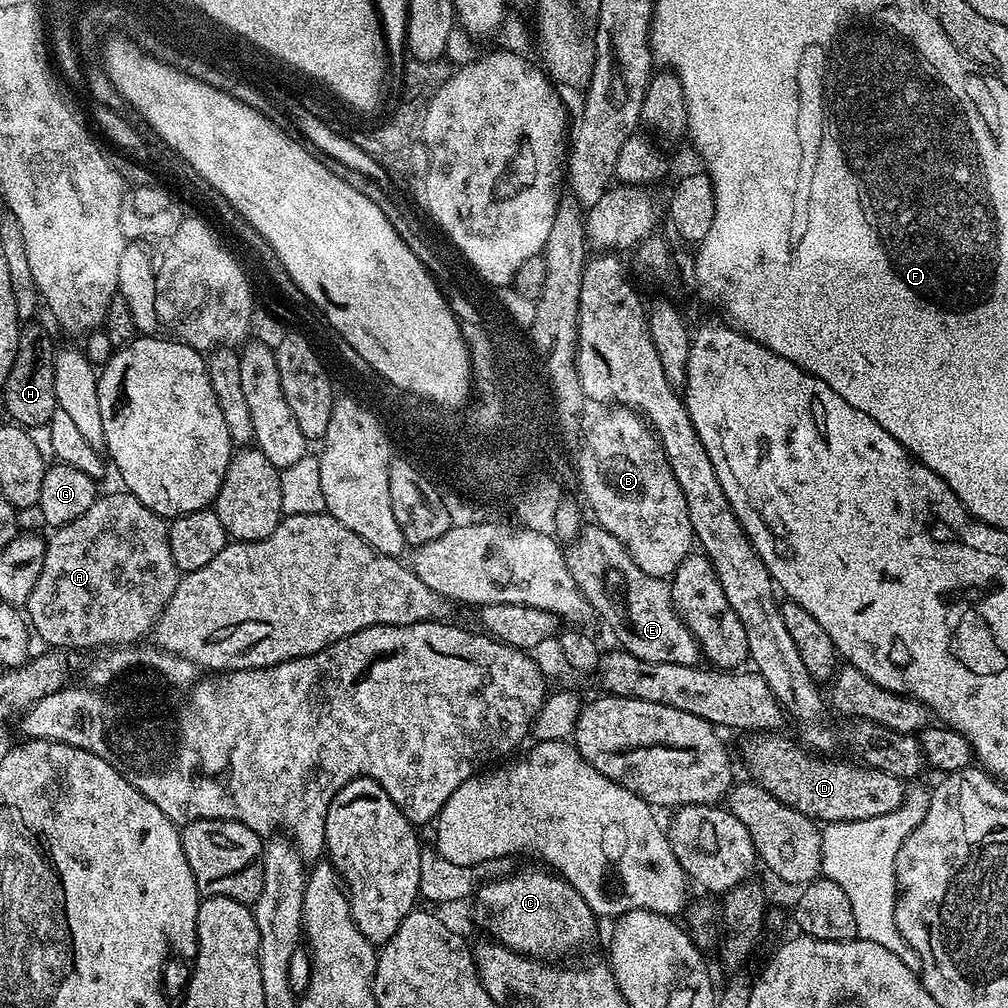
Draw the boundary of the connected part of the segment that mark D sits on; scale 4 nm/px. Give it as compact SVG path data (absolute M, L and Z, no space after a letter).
M752 734L744 744L744 764L755 783L760 784L771 796L778 798L786 806L806 814L811 820L821 823L838 821L865 821L866 818L882 817L897 809L904 801L905 783L897 776L886 774L877 768L858 762L838 762L822 758L815 751L809 750L803 743L795 744L792 740L780 736L784 734Z

